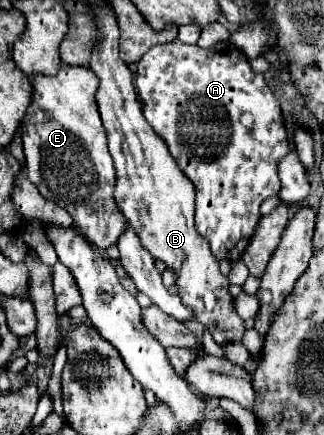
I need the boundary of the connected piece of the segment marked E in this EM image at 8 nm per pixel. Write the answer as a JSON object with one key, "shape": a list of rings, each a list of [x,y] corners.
{"shape":[[[62,64],[58,74],[46,78],[44,74],[36,74],[32,80],[32,102],[24,120],[20,122],[22,128],[22,142],[24,142],[24,156],[26,156],[26,174],[32,184],[38,186],[40,194],[60,208],[64,208],[78,232],[94,242],[96,248],[106,250],[116,244],[122,230],[126,230],[128,222],[124,214],[118,210],[114,202],[114,184],[116,184],[116,170],[106,146],[106,130],[100,120],[98,104],[96,104],[96,90],[98,78],[92,70],[84,66],[70,66]]]}

